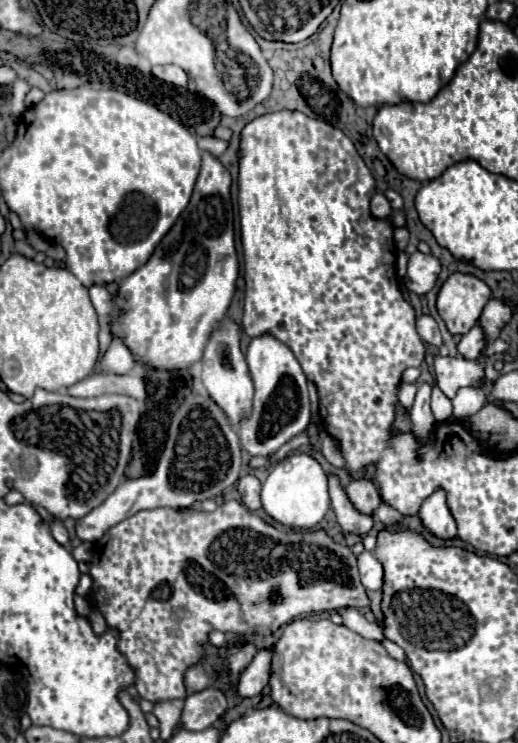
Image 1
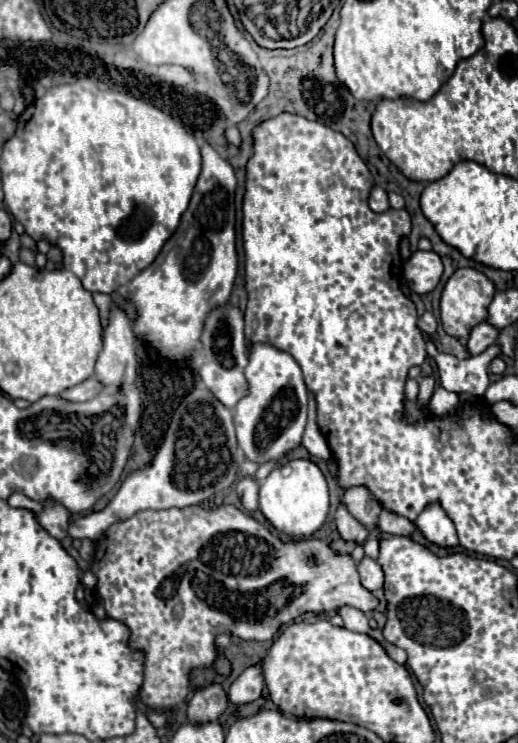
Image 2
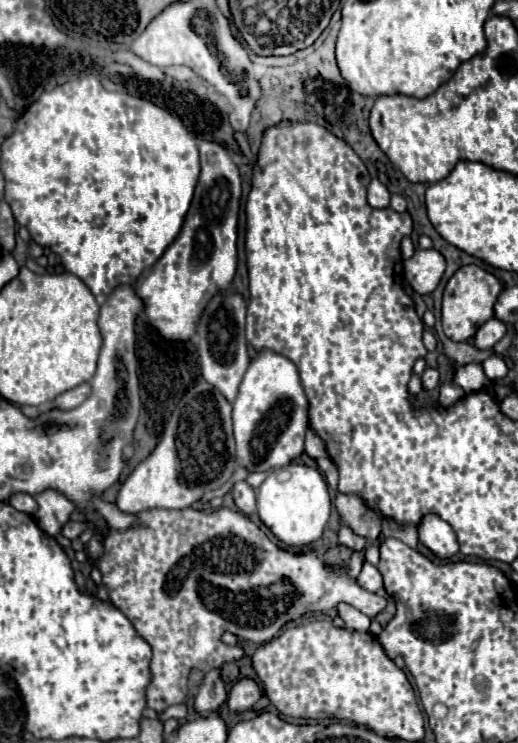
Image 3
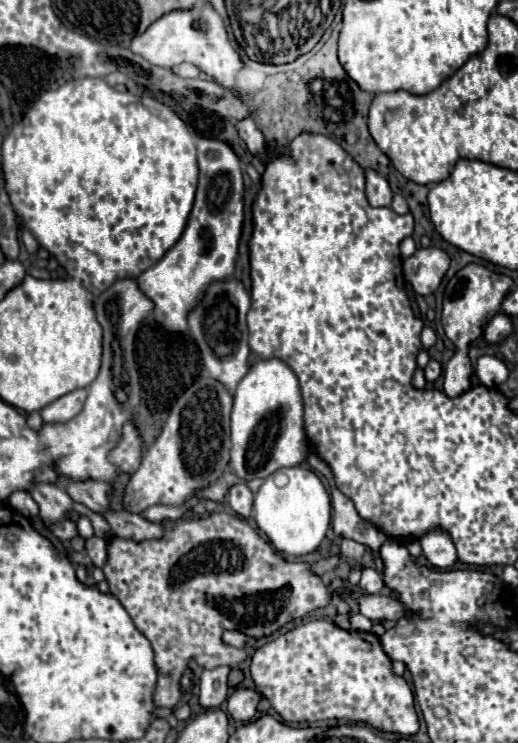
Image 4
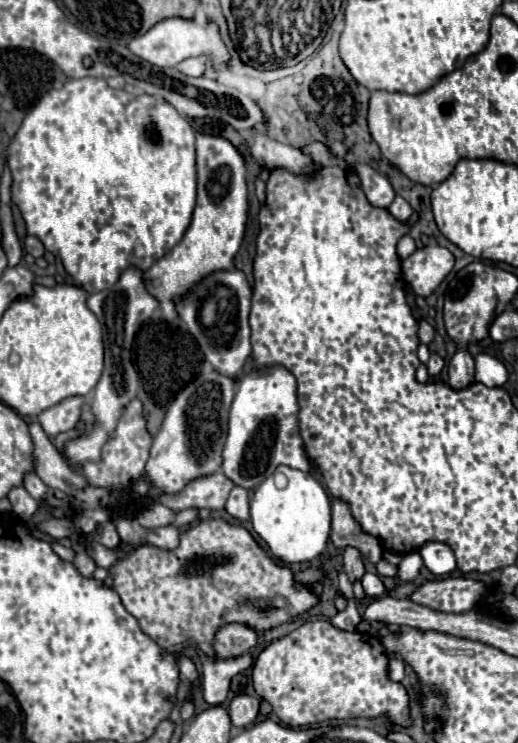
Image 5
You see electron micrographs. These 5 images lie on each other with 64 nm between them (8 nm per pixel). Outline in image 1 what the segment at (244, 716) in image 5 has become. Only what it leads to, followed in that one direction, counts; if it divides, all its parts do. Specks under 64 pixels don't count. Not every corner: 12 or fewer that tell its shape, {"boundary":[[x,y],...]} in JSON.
{"boundary":[[264,648],[242,672],[234,688],[248,698],[270,680],[272,648]]}

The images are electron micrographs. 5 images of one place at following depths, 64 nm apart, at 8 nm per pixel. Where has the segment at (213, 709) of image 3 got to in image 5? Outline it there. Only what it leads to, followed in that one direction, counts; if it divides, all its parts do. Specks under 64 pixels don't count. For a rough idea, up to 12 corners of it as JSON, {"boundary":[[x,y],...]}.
{"boundary":[[252,656],[208,662],[201,672],[204,700],[218,706],[228,696],[232,676],[252,666]]}

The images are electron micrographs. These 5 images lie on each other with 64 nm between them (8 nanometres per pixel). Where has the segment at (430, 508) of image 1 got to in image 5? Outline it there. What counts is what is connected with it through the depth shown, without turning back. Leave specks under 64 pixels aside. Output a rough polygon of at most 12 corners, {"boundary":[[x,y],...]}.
{"boundary":[[426,542],[420,556],[436,576],[456,568],[454,552],[444,542]]}

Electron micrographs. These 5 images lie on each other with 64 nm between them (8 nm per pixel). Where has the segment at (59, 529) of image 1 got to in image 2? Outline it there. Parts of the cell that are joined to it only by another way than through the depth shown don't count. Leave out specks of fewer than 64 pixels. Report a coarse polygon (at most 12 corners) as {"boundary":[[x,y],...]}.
{"boundary":[[46,502],[38,522],[56,538],[68,536],[68,512]]}

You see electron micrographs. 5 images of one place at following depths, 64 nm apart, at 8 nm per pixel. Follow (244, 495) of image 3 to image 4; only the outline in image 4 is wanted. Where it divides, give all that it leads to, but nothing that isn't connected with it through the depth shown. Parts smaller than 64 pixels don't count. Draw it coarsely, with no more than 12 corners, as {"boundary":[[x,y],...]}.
{"boundary":[[244,482],[230,488],[232,510],[250,518],[254,494]]}

